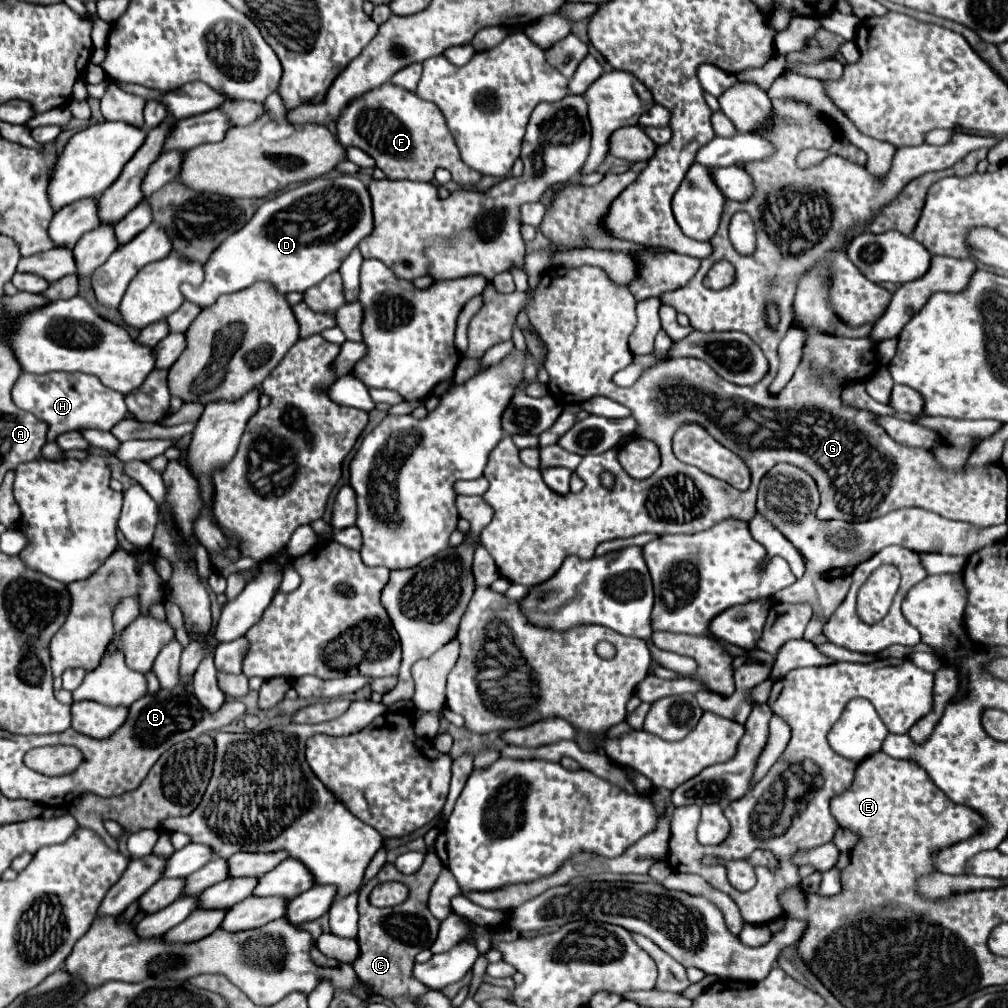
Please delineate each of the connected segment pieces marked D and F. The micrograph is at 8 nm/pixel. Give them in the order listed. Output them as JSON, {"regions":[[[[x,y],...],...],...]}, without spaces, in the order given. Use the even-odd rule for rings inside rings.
{"regions":[[[[343,174],[337,178],[315,178],[309,184],[301,184],[279,194],[273,200],[267,200],[259,206],[255,216],[235,234],[231,234],[225,242],[221,242],[203,264],[205,280],[199,286],[183,284],[181,292],[187,302],[197,304],[199,308],[207,308],[215,304],[221,294],[231,294],[253,286],[255,282],[273,282],[279,294],[287,292],[305,292],[307,288],[319,284],[325,276],[339,270],[345,256],[373,230],[373,214],[371,214],[371,198],[365,184],[351,176]]],[[[393,84],[375,88],[369,96],[361,96],[361,100],[353,100],[353,104],[345,108],[345,114],[341,114],[341,120],[337,120],[337,138],[345,148],[357,146],[375,158],[377,168],[381,168],[389,180],[431,182],[437,168],[447,168],[453,182],[463,188],[475,186],[483,178],[463,164],[441,110],[433,102],[425,102],[417,94]]]]}

